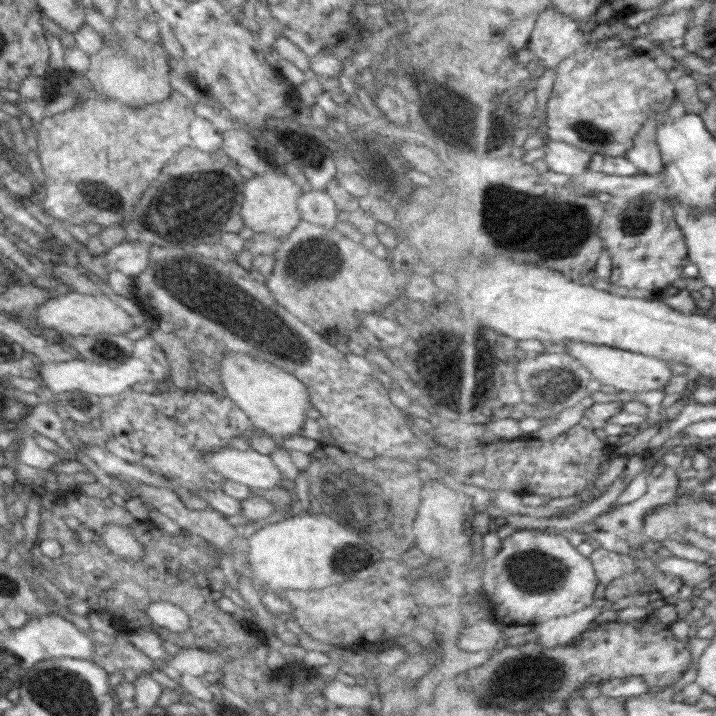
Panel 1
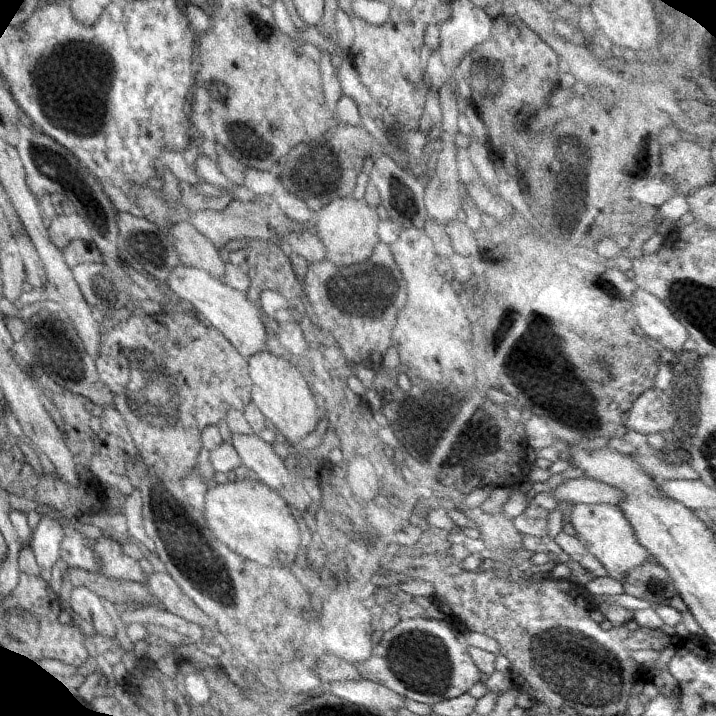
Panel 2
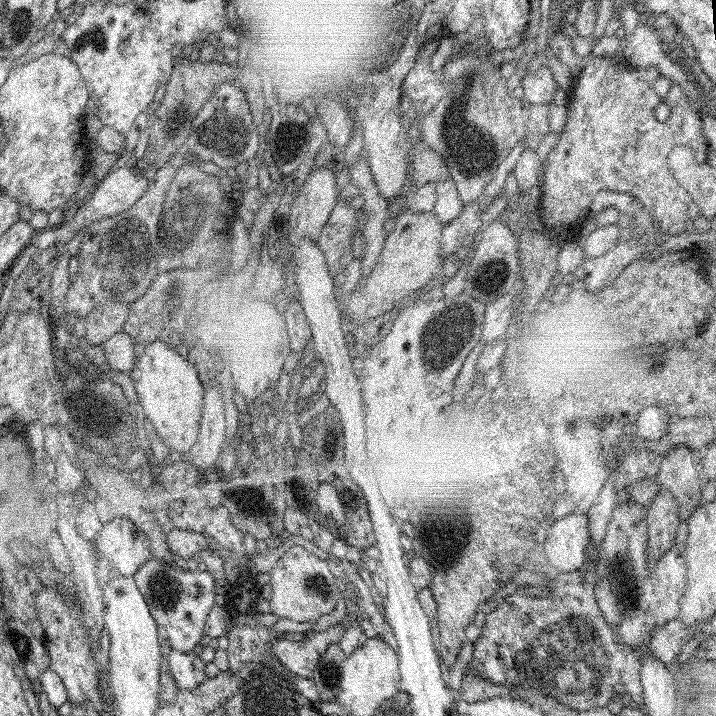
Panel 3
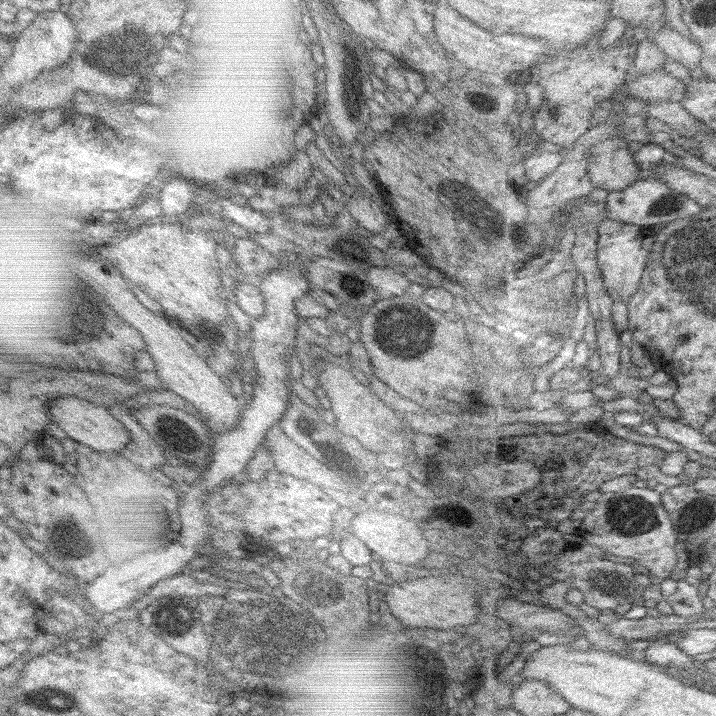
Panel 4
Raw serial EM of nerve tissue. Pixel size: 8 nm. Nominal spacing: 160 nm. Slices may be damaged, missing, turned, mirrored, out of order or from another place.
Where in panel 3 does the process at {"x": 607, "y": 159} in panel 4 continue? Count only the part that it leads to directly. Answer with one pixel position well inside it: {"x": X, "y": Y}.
{"x": 678, "y": 473}

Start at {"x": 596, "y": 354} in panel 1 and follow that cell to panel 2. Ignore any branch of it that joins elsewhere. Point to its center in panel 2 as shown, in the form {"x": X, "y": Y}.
{"x": 605, "y": 532}

